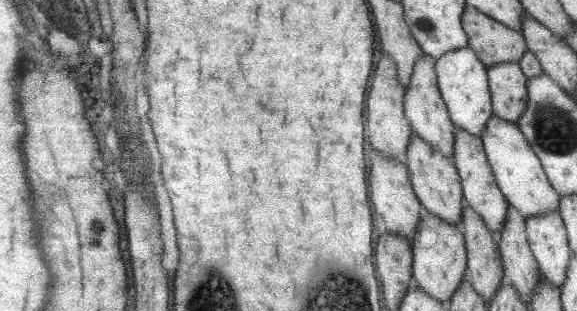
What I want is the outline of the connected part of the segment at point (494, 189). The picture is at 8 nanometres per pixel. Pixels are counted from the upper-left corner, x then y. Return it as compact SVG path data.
M458 128L456 139L454 139L452 159L458 170L463 194L466 197L466 201L468 201L468 205L488 225L488 229L498 236L507 220L509 201L504 197L502 190L498 187L495 175L483 148L482 138L476 137L476 135L470 135L470 132Z

